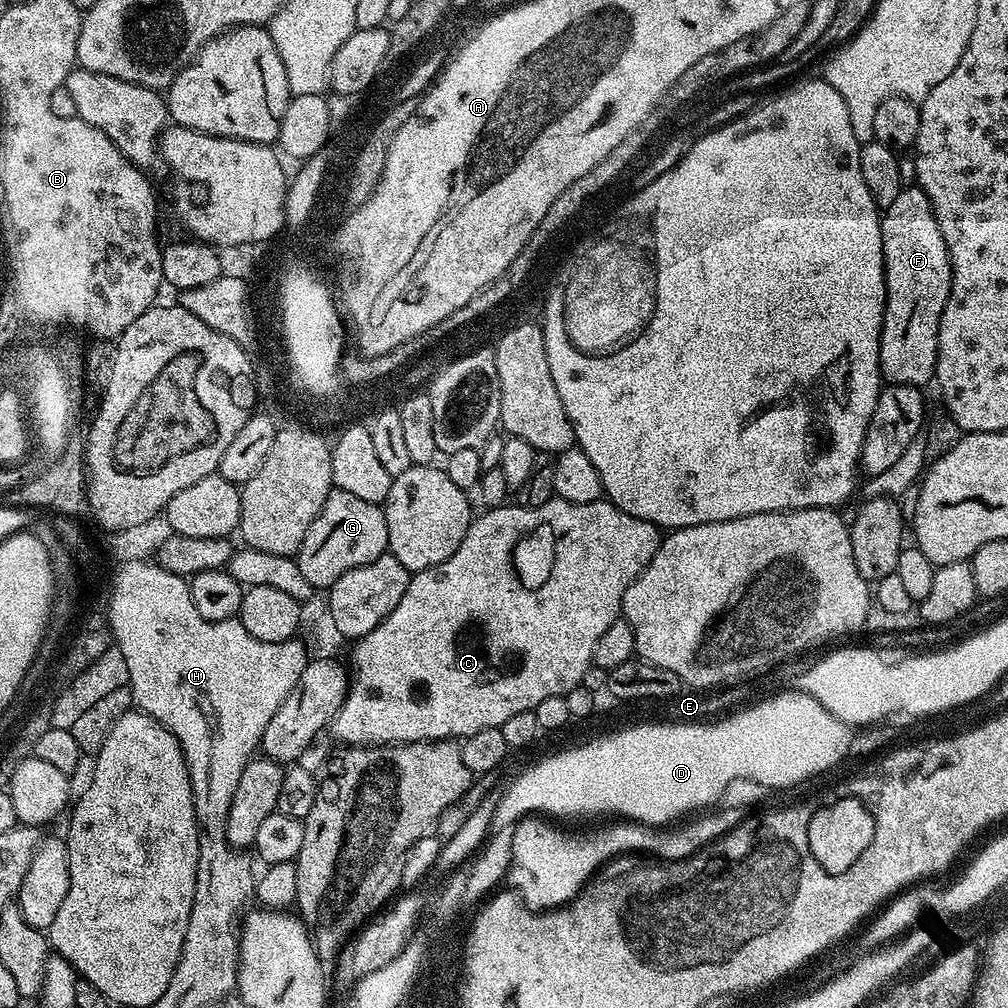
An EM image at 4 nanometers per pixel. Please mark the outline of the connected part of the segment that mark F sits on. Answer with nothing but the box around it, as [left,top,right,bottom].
[880,186,952,385]

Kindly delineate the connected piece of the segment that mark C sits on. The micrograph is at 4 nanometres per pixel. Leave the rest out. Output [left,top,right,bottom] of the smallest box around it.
[330,498,662,746]

